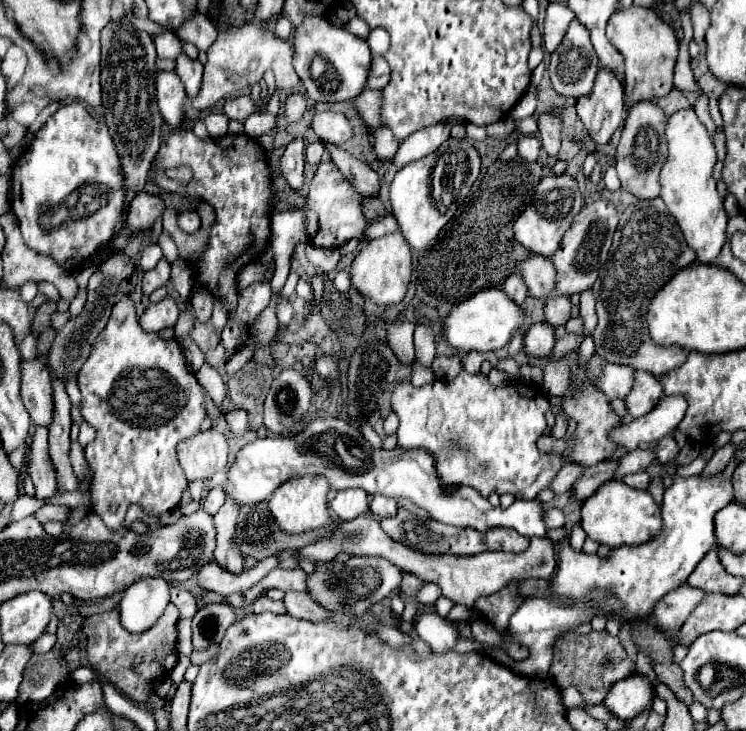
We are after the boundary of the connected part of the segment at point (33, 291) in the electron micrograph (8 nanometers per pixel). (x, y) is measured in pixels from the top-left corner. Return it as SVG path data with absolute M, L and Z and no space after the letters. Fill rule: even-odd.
M28 281L24 283L19 289L20 296L26 303L30 303L38 293L37 283L35 281Z

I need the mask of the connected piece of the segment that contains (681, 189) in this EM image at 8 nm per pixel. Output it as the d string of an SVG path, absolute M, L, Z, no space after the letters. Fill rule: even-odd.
M694 108L678 110L668 118L666 126L666 140L668 140L668 160L660 172L660 186L662 186L662 200L670 214L676 218L678 226L690 248L696 250L698 262L712 264L726 242L726 224L728 214L724 210L722 198L716 192L716 182L712 178L712 170L716 164L716 150L704 124L698 120Z

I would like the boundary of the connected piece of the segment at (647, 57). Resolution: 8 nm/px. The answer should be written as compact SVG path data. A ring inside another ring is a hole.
M630 6L624 12L616 12L610 18L606 34L608 34L608 40L620 50L620 54L626 60L624 86L630 94L628 106L640 100L656 102L658 98L666 96L674 88L672 74L674 74L676 56L678 56L678 40L670 24L666 24L654 10Z

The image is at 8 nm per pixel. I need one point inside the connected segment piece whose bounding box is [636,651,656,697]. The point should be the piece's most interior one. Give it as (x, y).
(643, 663)

